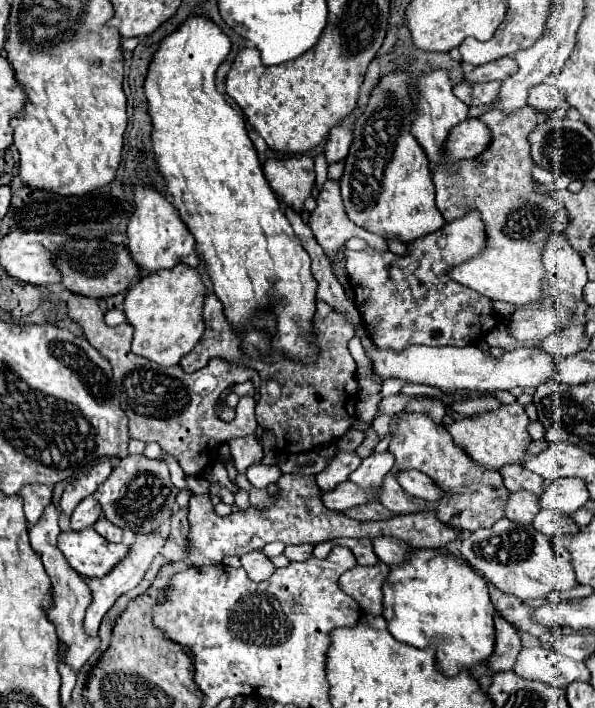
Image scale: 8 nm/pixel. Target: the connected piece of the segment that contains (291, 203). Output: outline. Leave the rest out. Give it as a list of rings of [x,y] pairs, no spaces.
[[[305,155],[289,159],[269,159],[263,171],[281,203],[301,213],[303,203],[311,197],[315,185],[313,159]]]

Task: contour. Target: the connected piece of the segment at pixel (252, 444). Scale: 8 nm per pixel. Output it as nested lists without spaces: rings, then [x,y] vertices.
[[[255,435],[233,439],[229,441],[229,445],[231,445],[231,455],[233,455],[233,465],[237,473],[241,475],[245,475],[251,465],[259,465],[263,461],[263,447]]]

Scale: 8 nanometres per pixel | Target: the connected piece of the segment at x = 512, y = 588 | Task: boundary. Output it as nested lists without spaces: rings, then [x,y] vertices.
[[[499,519],[491,529],[477,529],[471,533],[459,553],[465,561],[491,581],[497,589],[517,595],[521,599],[547,599],[549,593],[563,589],[569,591],[577,587],[575,573],[571,569],[567,549],[551,545],[551,541],[533,529],[533,525],[519,525],[509,519]]]

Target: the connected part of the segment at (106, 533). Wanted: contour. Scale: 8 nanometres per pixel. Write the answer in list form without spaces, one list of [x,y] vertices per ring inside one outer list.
[[[101,517],[97,523],[95,523],[95,527],[93,527],[101,537],[105,537],[107,541],[111,541],[111,543],[121,543],[121,539],[123,539],[123,531],[117,527],[117,525],[113,525],[111,521],[107,521],[105,517]]]

